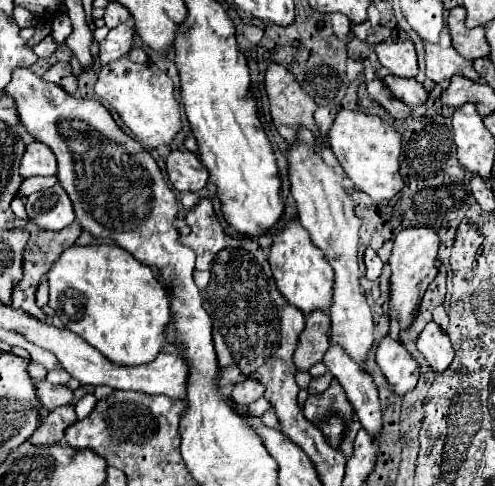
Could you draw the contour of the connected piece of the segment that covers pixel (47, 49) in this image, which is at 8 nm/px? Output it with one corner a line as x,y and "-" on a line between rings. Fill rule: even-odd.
46,36
46,38
44,38
40,44
36,44
32,50
34,50
34,54
36,54
38,58
48,58
48,56
54,54
56,42
52,40
52,36

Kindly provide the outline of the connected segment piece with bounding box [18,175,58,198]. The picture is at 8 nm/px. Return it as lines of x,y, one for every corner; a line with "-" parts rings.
34,176
30,178
26,178
23,180
20,188
19,188
19,196
22,198
28,197
30,194
38,191
45,190
46,188
50,188
57,183
56,176
42,177
42,176

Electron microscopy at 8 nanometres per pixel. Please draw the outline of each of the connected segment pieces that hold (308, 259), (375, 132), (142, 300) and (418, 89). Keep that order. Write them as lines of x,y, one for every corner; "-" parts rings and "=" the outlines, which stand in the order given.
288,222
288,226
276,234
268,262
280,294
292,306
302,310
304,314
310,314
312,310
324,310
324,312
330,310
332,290
334,290
334,270
326,262
324,254
310,242
310,236
300,226
300,222
=
342,108
336,114
336,120
332,122
328,130
328,146
338,158
340,166
352,180
352,184
368,194
372,200
382,202
398,194
404,186
402,176
398,172
400,168
400,134
386,122
382,122
378,116
354,112
=
88,244
88,246
70,246
48,270
50,302
48,306
58,314
64,328
82,336
90,346
102,352
108,360
116,364
136,366
148,364
166,344
166,324
170,320
168,292
152,274
150,266
138,262
132,254
116,244
=
388,74
384,78
384,84
394,94
394,98
402,100
408,106
424,104
424,100
426,100
426,92
424,92
422,84
416,82
416,80
412,80
412,78
408,80
408,78
398,78
398,76

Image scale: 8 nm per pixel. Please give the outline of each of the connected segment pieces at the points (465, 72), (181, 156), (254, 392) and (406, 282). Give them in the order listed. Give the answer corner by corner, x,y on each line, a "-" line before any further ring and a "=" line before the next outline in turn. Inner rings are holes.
444,28
440,34
438,42
424,42
424,52
426,52
426,76
440,84
442,88
448,86
450,78
454,74
466,76
470,80
478,80
478,72
472,66
472,60
462,58
454,46
452,46
452,38
450,32
=
178,148
168,154
166,172
172,186
180,192
196,192
204,188
208,180
208,172
198,156
186,148
=
244,380
244,382
240,382
240,384
234,386
232,400
238,406
248,406
248,404
256,402
262,394
264,394
264,386
260,382
256,382
256,380
=
406,228
394,240
394,248
388,258
388,266
392,270
388,316
394,316
398,320
400,330
406,330
412,326
414,316
418,312
418,304
420,304
428,284
434,280
434,276
438,272
434,266
438,244
440,244
440,240
438,240
436,232
430,228

